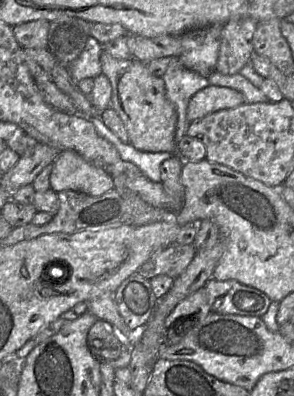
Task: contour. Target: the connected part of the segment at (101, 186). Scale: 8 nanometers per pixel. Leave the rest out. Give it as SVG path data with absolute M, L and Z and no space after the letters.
M65 150L52 163L50 188L56 193L72 190L100 196L114 189L114 180L105 170L87 162L77 152Z

